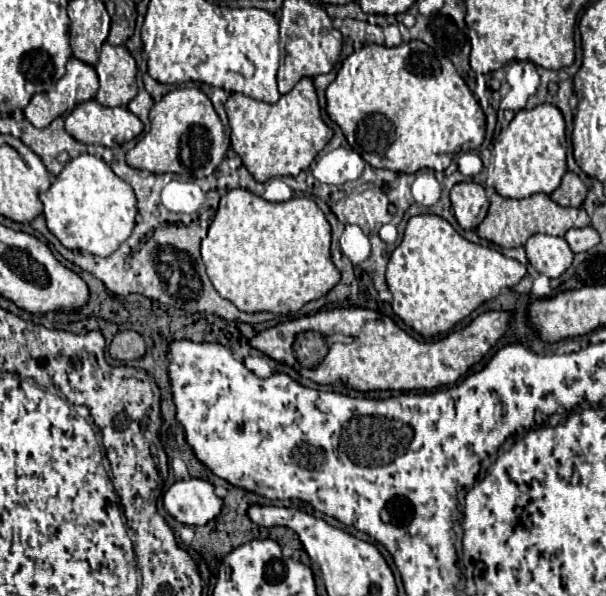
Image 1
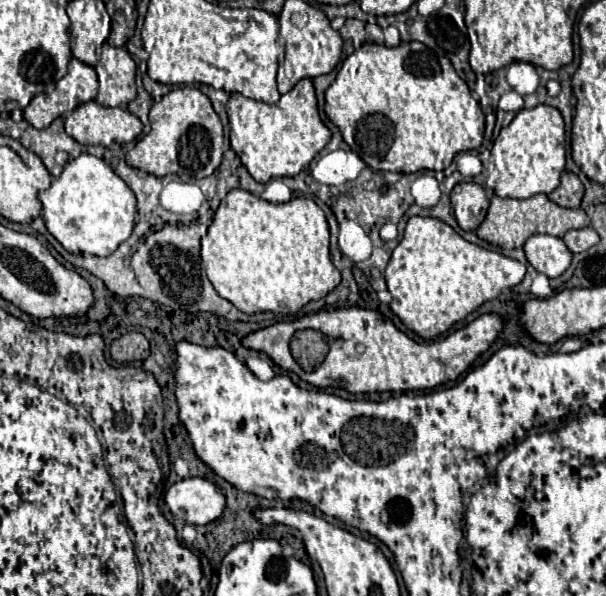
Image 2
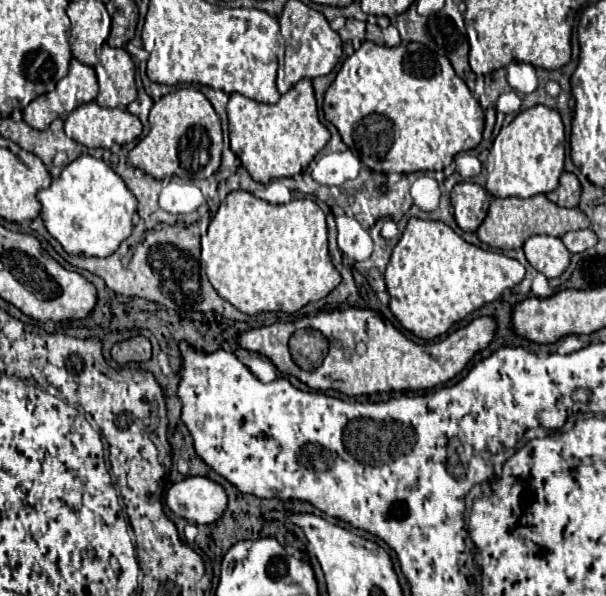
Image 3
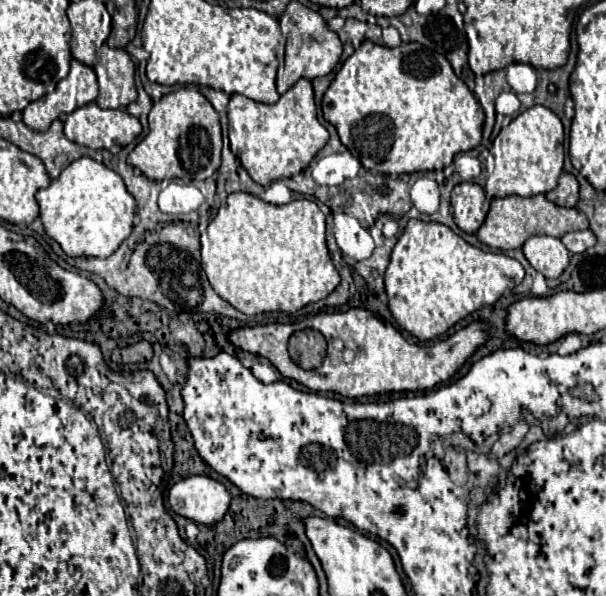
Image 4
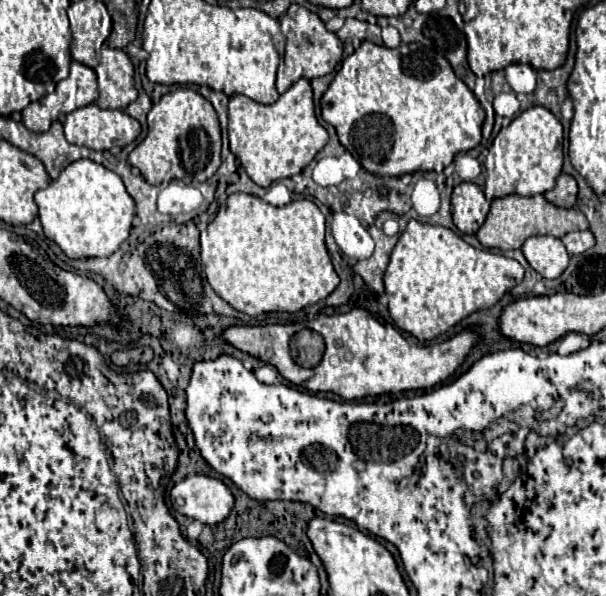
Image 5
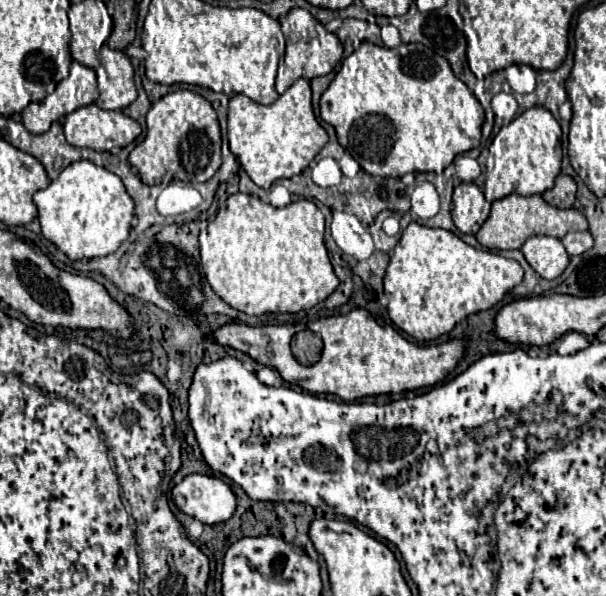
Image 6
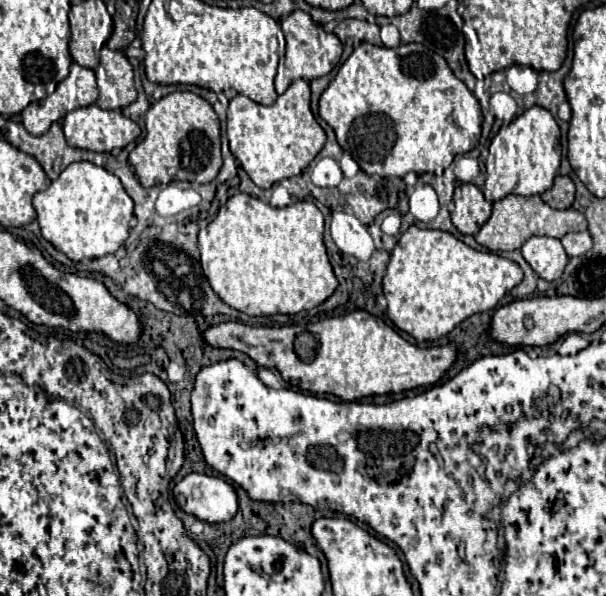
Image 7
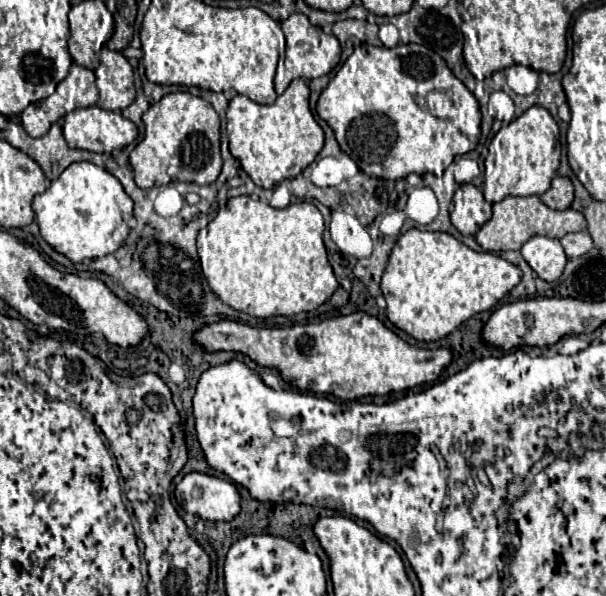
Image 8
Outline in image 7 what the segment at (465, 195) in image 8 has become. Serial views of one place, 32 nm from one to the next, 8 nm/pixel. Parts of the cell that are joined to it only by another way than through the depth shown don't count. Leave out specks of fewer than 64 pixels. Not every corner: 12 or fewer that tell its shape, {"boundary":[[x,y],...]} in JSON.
{"boundary":[[474,184],[454,192],[452,224],[476,234],[492,204]]}

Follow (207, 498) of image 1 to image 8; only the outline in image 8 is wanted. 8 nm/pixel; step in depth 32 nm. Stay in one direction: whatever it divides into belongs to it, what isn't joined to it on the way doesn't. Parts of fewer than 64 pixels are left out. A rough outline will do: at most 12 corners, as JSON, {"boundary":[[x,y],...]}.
{"boundary":[[190,472],[176,486],[186,512],[232,520],[242,510],[238,488]]}

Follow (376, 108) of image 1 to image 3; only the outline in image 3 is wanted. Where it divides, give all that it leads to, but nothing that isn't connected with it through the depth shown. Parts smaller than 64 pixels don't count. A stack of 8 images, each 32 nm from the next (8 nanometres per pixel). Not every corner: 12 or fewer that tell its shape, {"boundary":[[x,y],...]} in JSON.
{"boundary":[[364,42],[324,118],[364,166],[440,172],[484,110],[450,60]]}

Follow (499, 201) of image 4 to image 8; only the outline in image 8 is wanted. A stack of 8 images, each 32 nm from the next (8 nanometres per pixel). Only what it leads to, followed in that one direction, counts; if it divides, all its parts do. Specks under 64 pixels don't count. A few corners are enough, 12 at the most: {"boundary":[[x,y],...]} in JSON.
{"boundary":[[508,196],[474,236],[488,252],[586,230],[582,212]]}

